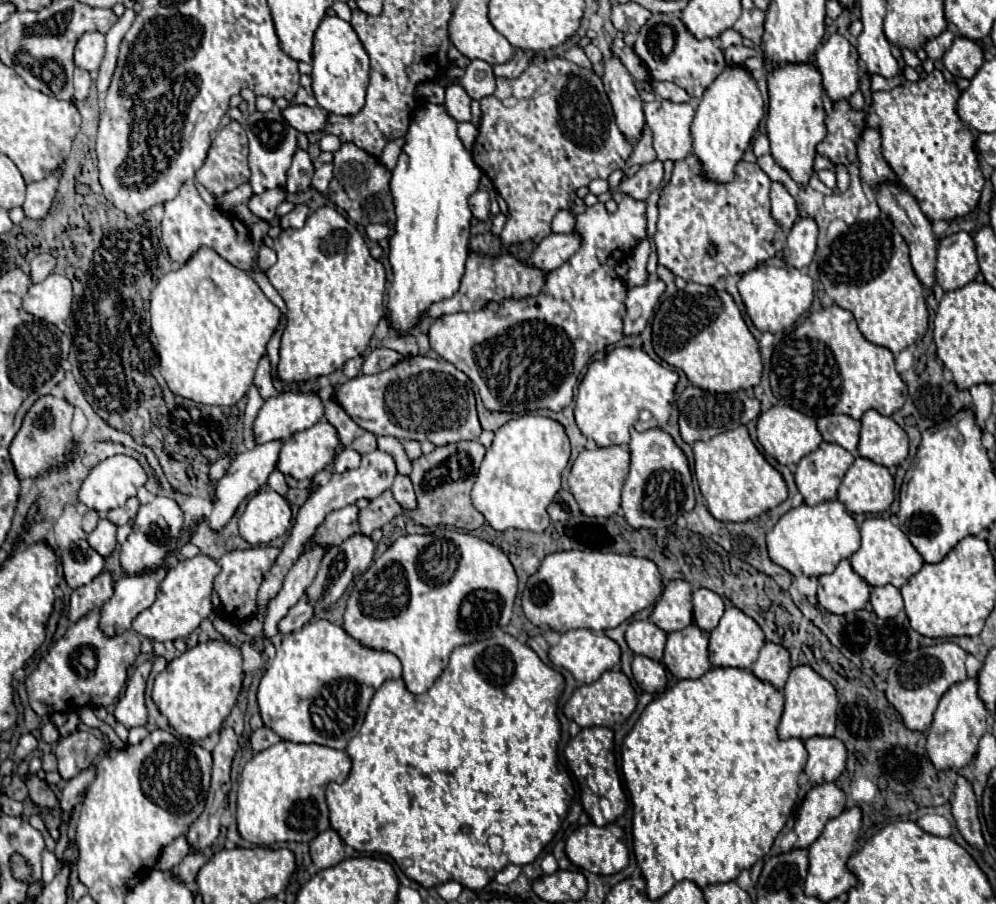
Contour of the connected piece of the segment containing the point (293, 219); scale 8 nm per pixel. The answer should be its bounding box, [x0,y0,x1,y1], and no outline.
[270,204,308,228]

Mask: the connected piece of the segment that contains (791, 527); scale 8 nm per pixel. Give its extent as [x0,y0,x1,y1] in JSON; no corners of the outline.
[766,502,860,576]

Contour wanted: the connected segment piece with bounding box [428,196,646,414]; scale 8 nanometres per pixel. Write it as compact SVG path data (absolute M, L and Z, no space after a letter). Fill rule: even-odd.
M624 196L614 214L588 212L586 208L584 214L576 216L576 226L572 232L582 238L580 250L570 256L566 264L546 276L538 296L520 300L506 298L496 312L486 308L478 312L458 312L442 316L430 326L428 336L432 350L472 380L472 384L478 388L484 408L490 412L528 414L542 408L552 412L564 410L572 402L572 390L590 358L622 340L626 284L618 278L614 266L630 250L634 250L642 238L646 238L646 204Z

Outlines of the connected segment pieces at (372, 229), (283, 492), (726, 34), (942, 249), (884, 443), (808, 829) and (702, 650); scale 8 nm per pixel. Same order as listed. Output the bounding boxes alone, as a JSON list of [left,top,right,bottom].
[[366,224,390,240],[268,470,288,496],[720,30,742,50],[936,232,978,290],[858,410,908,468],[794,782,846,848],[662,624,712,680]]

